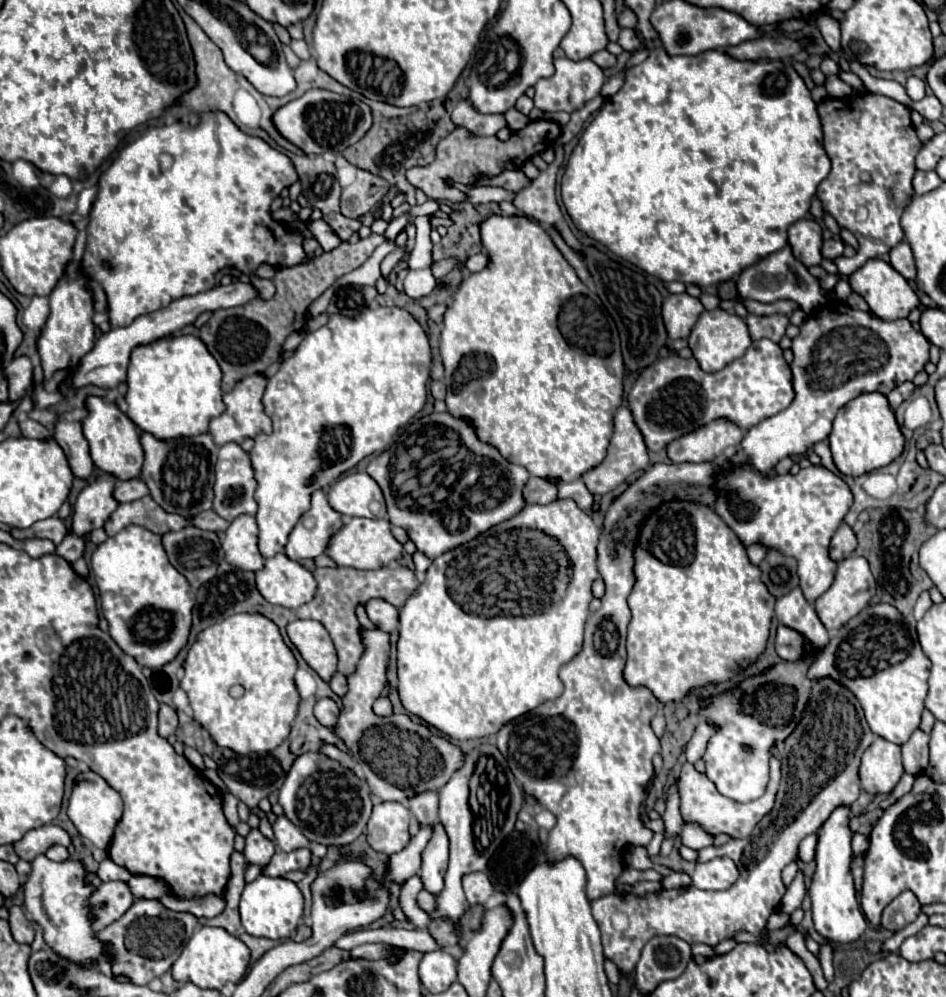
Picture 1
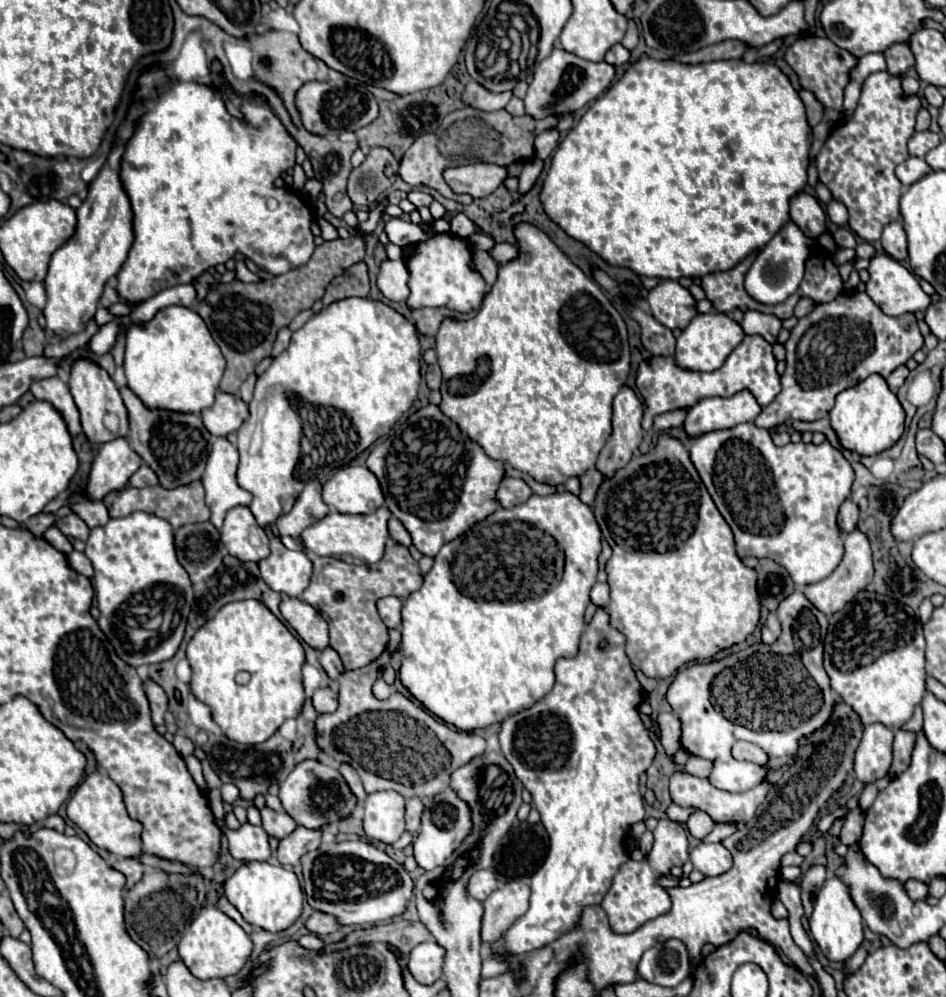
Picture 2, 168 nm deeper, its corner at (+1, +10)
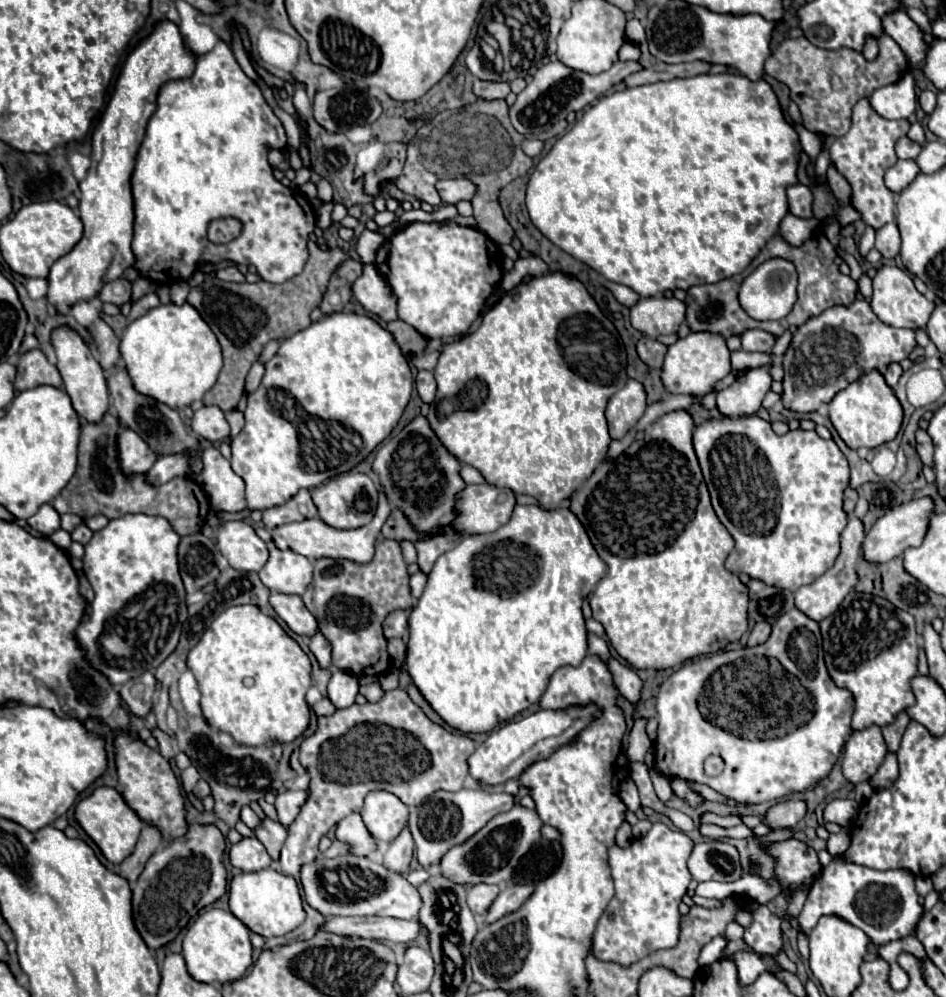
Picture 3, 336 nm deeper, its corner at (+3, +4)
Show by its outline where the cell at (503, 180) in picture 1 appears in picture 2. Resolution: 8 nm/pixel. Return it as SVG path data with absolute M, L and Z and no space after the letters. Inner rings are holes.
M469 164L445 170L445 182L455 194L469 194L471 198L485 198L503 184L507 170L495 164Z

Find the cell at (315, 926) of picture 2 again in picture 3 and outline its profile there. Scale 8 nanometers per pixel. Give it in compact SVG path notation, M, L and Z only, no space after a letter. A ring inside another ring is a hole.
M351 916L351 918L327 918L319 930L345 938L383 938L393 942L409 942L417 936L417 920L397 920L379 916Z

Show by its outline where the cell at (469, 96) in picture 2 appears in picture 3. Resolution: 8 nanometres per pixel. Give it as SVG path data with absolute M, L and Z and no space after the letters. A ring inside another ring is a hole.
M475 80L473 92L477 98L491 102L491 100L505 100L511 90L509 90L507 82L479 82L479 80Z

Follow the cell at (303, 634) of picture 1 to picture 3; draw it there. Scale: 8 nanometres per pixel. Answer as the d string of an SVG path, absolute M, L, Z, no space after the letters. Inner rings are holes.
M273 592L269 598L269 604L277 612L277 616L299 636L313 636L317 634L317 622L315 616L305 608L303 600L295 594L277 594Z

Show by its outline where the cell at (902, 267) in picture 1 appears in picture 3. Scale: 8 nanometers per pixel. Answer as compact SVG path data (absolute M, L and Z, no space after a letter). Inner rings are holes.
M889 222L881 230L875 232L875 248L883 254L883 258L895 258L901 248L901 236L895 222Z

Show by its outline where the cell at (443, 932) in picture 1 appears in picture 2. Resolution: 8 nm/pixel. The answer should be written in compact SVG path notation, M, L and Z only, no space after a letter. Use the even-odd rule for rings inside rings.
M399 920L399 922L391 922L391 924L381 924L381 926L371 926L371 928L355 930L355 932L351 932L343 942L325 946L325 952L343 950L343 948L349 948L349 946L353 946L353 944L385 942L385 944L391 944L391 946L397 948L397 952L399 952L399 966L401 966L401 970L405 970L409 952L411 952L417 944L425 942L427 936L429 936L429 930L427 930L421 922Z

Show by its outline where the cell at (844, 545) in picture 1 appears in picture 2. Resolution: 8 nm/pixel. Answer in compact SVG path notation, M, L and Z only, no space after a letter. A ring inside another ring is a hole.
M847 498L847 500L841 504L841 508L839 508L839 518L837 518L841 530L843 530L843 532L855 530L855 528L857 528L857 518L859 518L859 506L857 506L851 498Z

